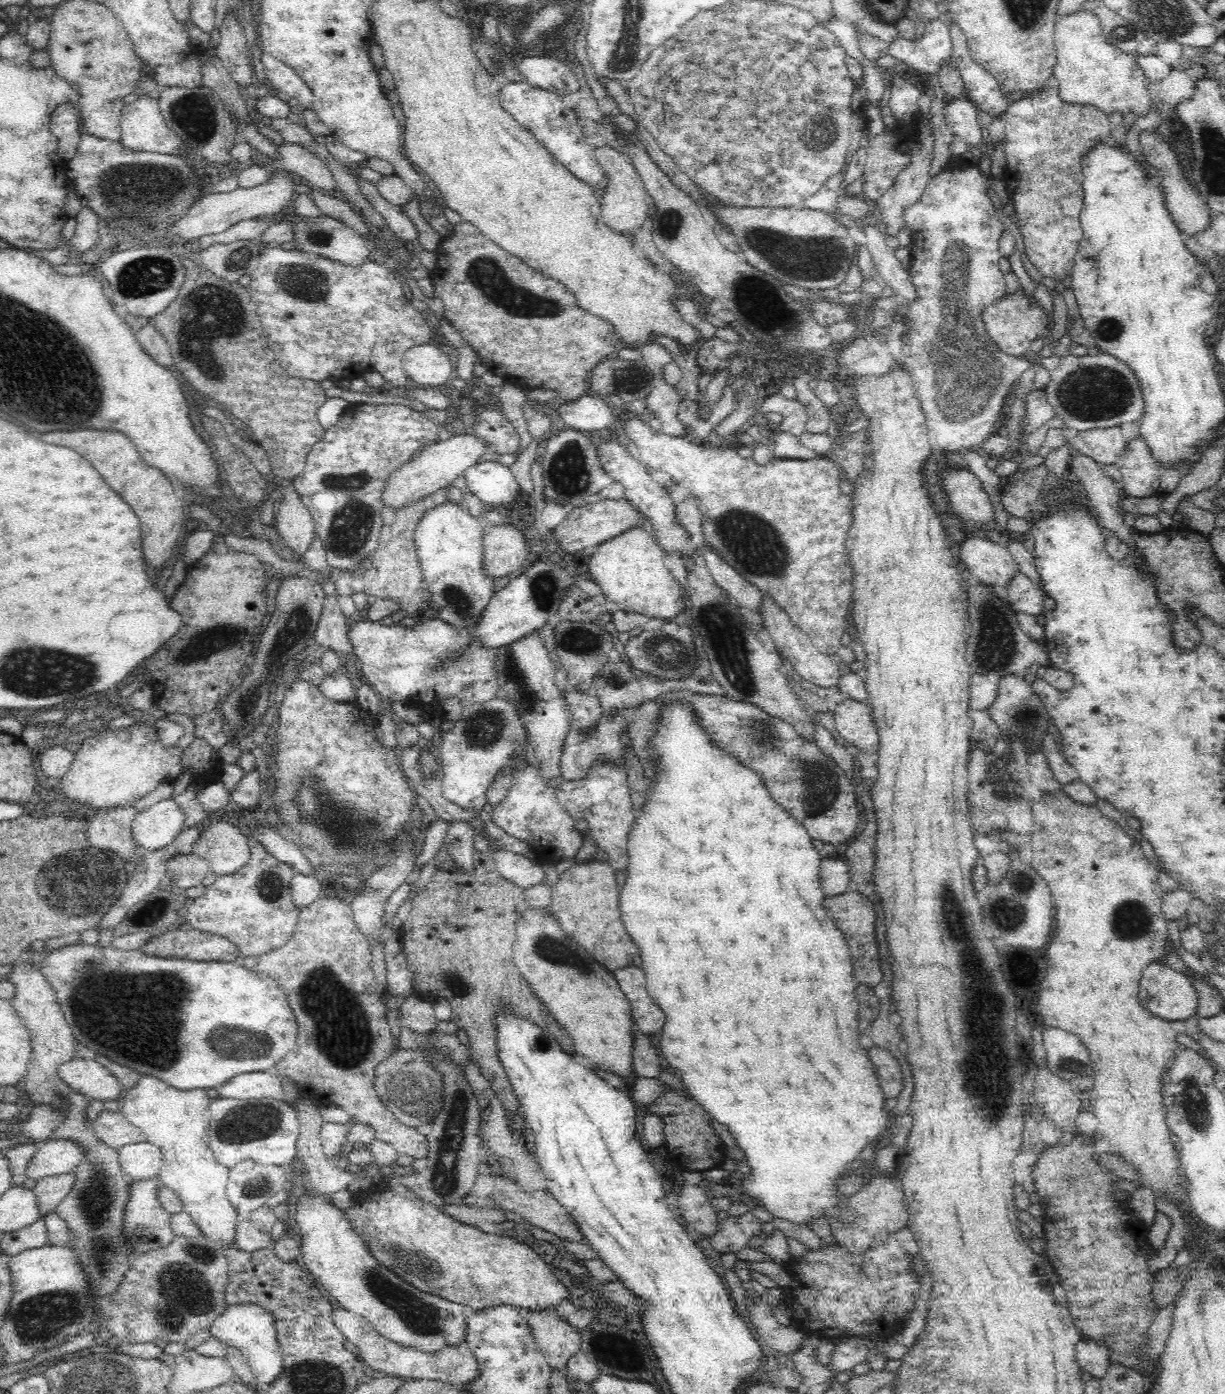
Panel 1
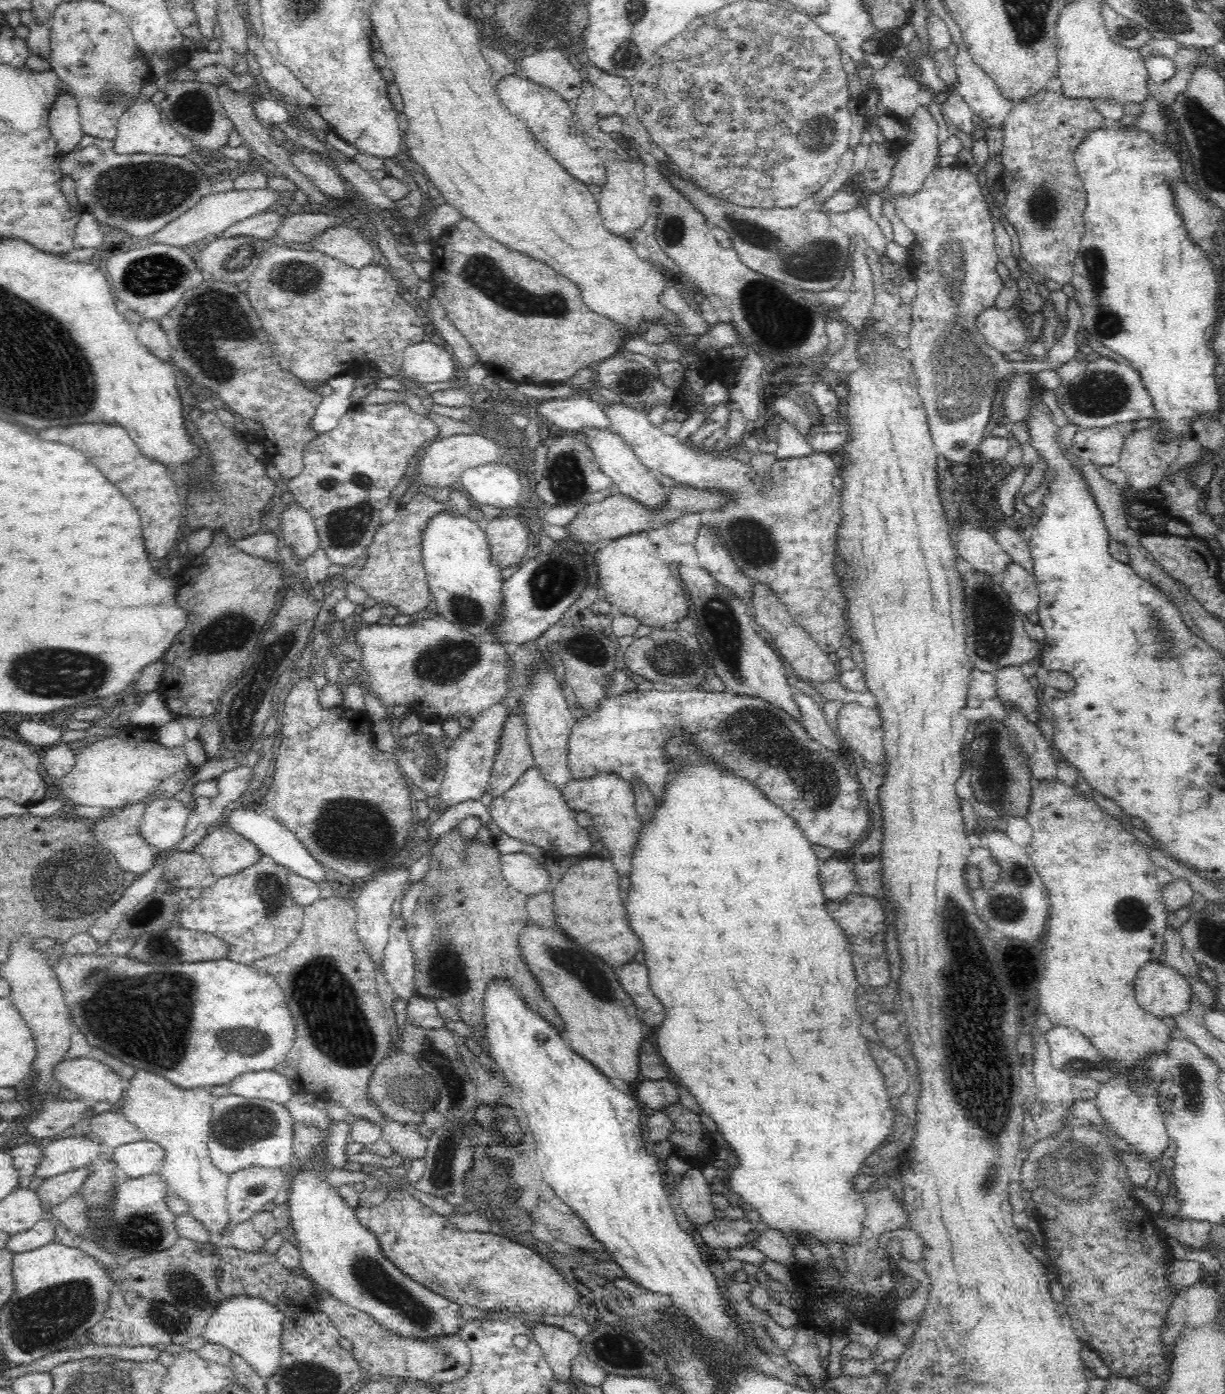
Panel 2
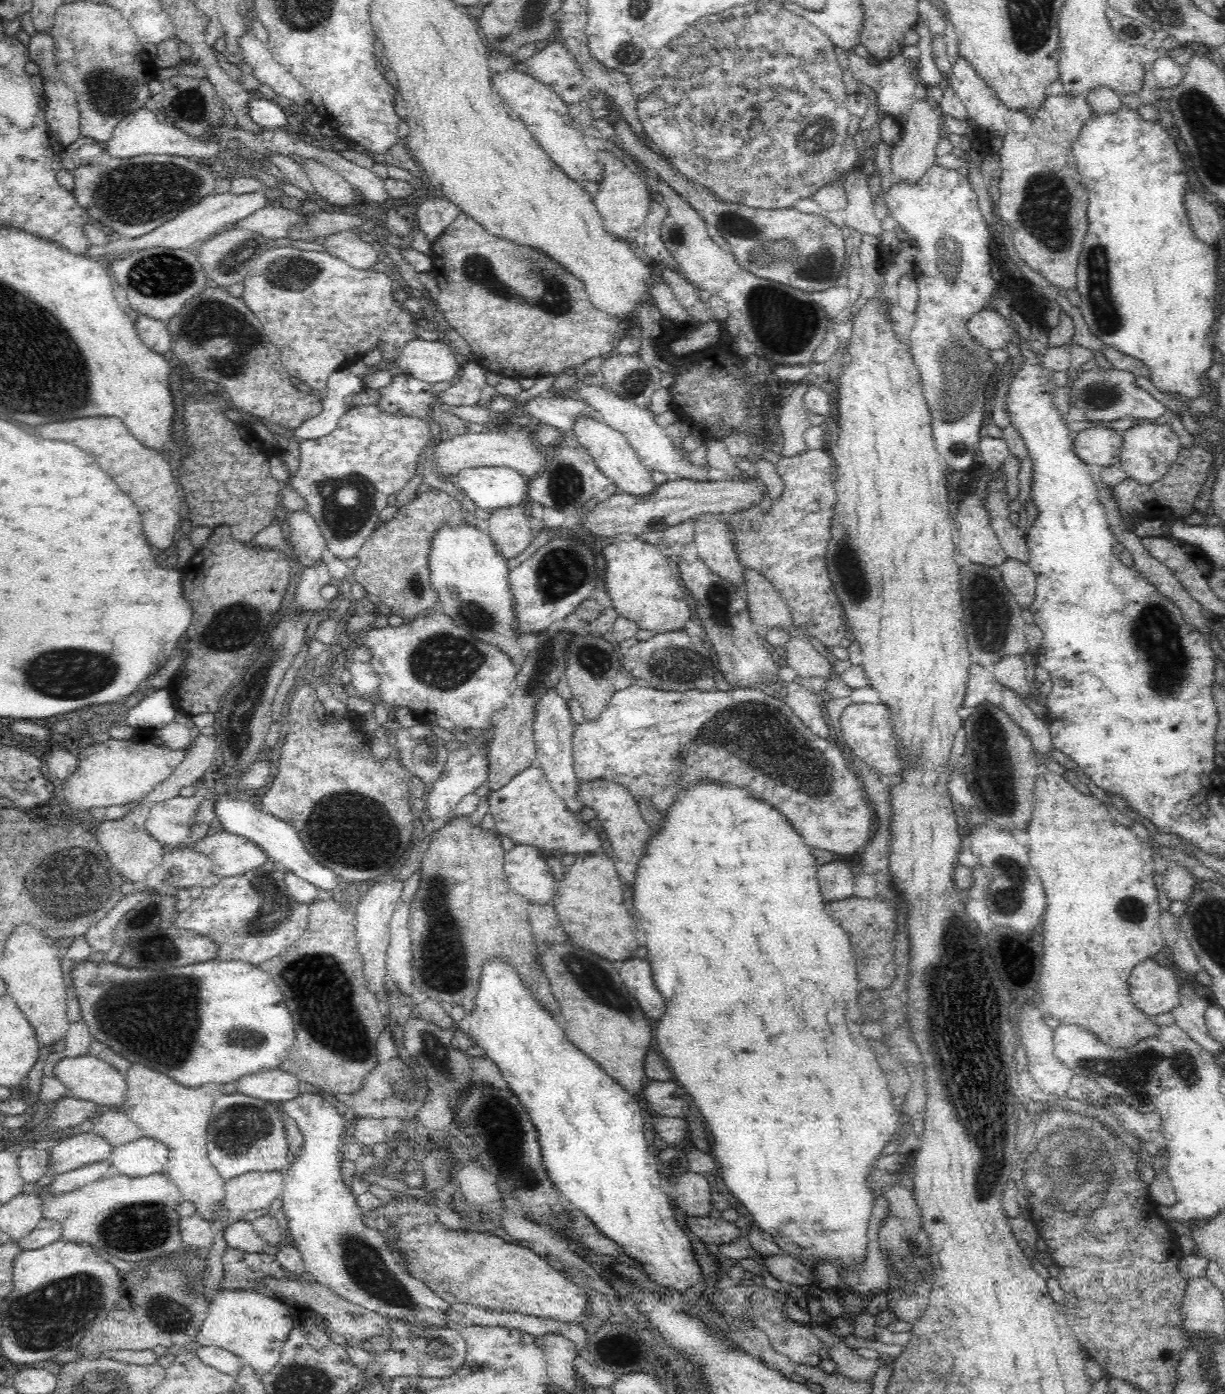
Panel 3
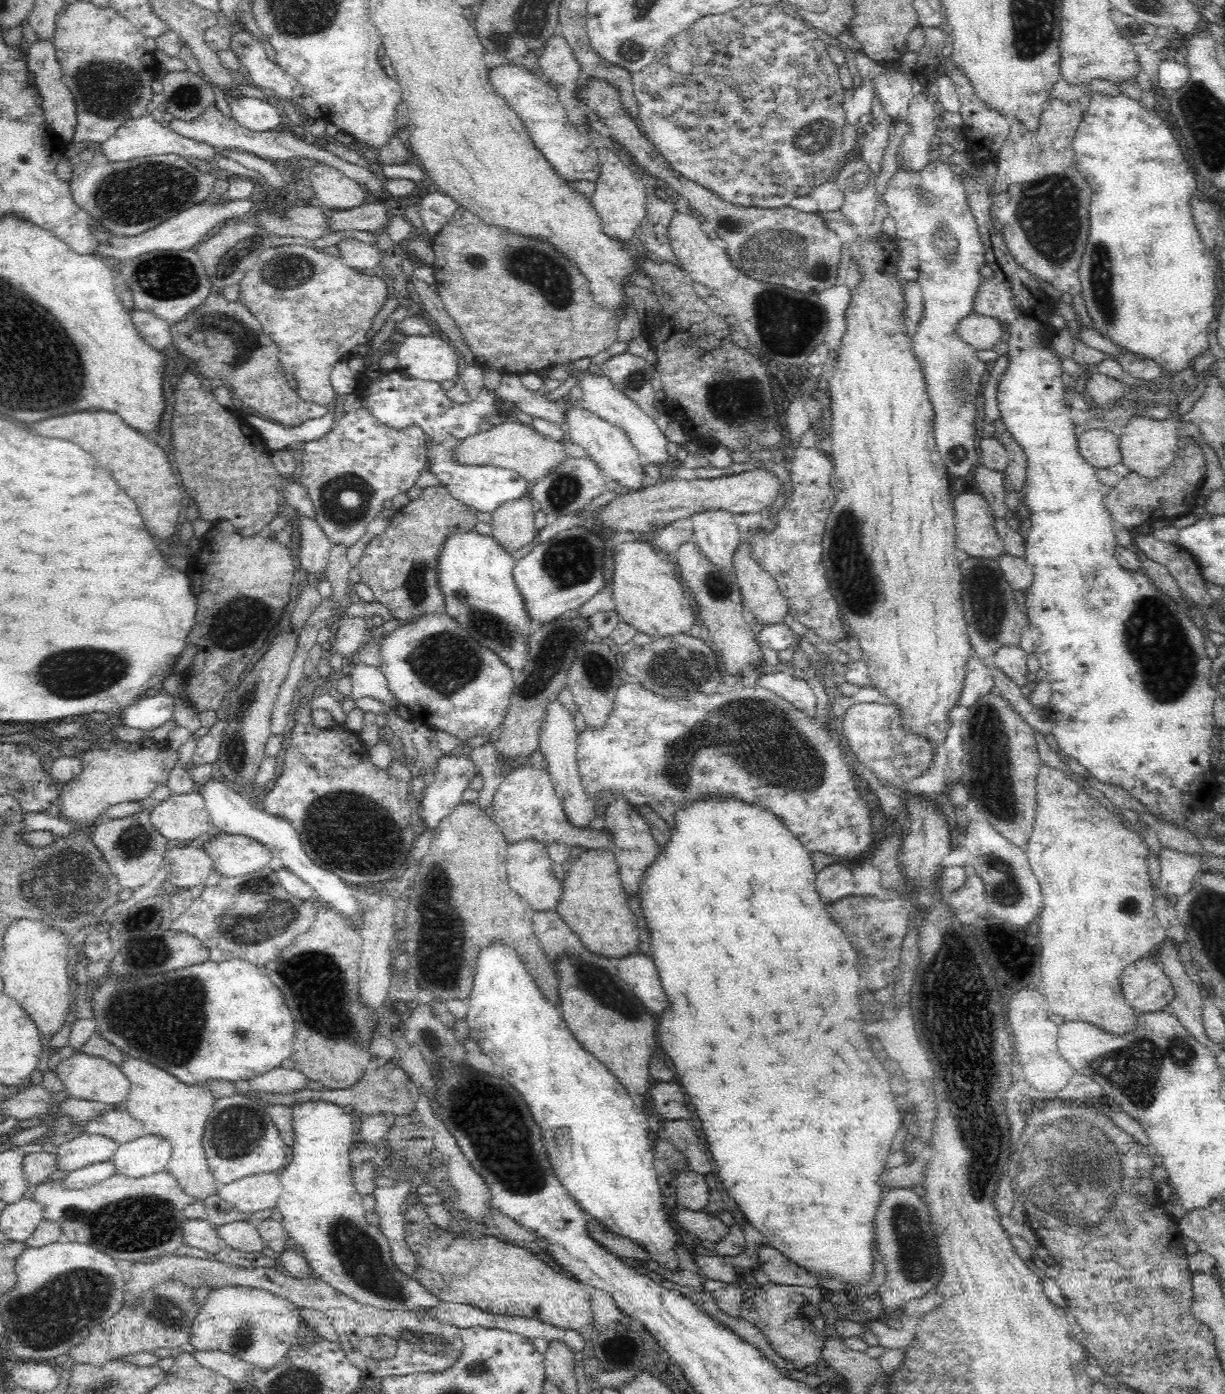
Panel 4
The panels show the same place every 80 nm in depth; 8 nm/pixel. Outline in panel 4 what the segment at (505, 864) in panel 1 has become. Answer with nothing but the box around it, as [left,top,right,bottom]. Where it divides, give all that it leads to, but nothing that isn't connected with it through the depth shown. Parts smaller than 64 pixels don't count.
[507,839,563,912]

